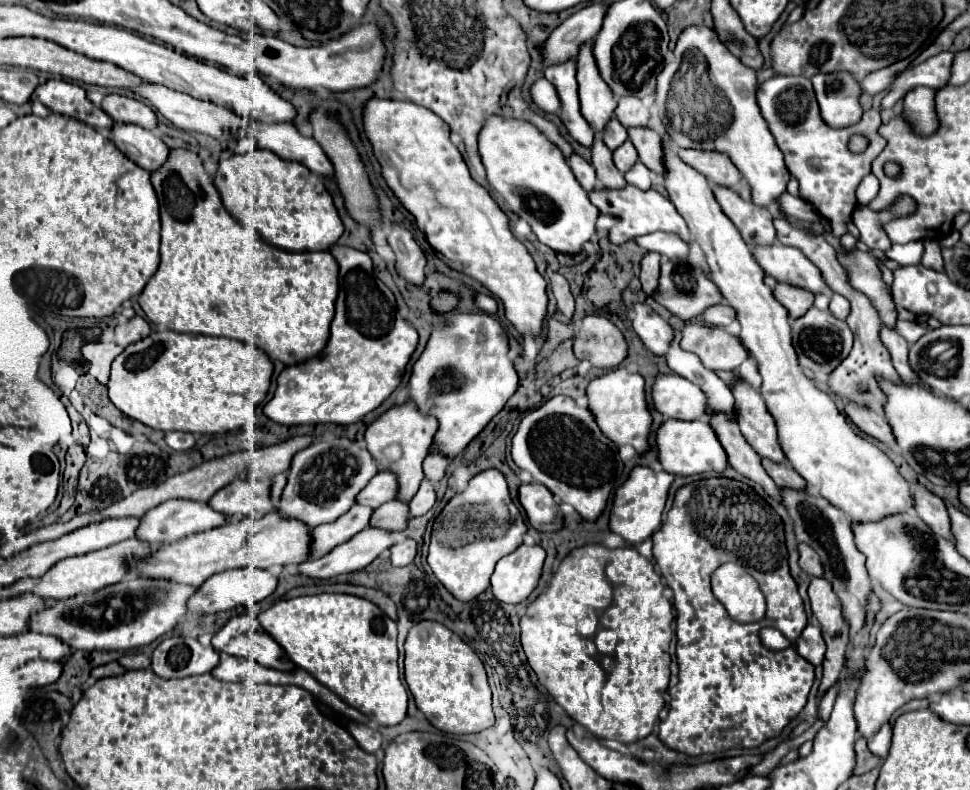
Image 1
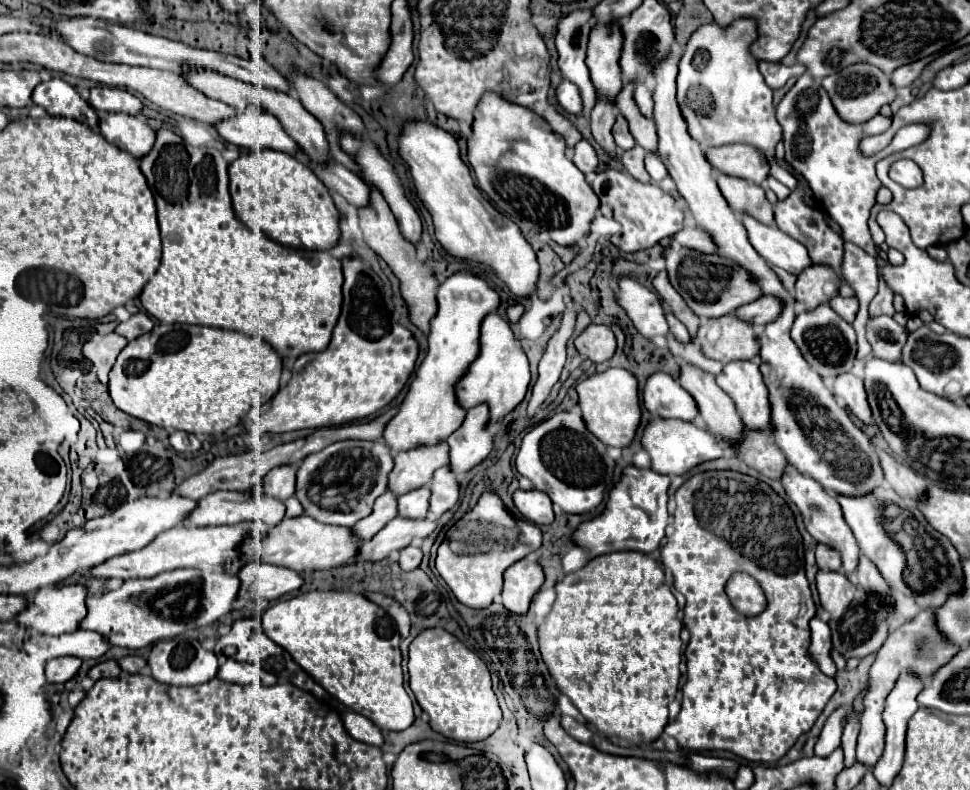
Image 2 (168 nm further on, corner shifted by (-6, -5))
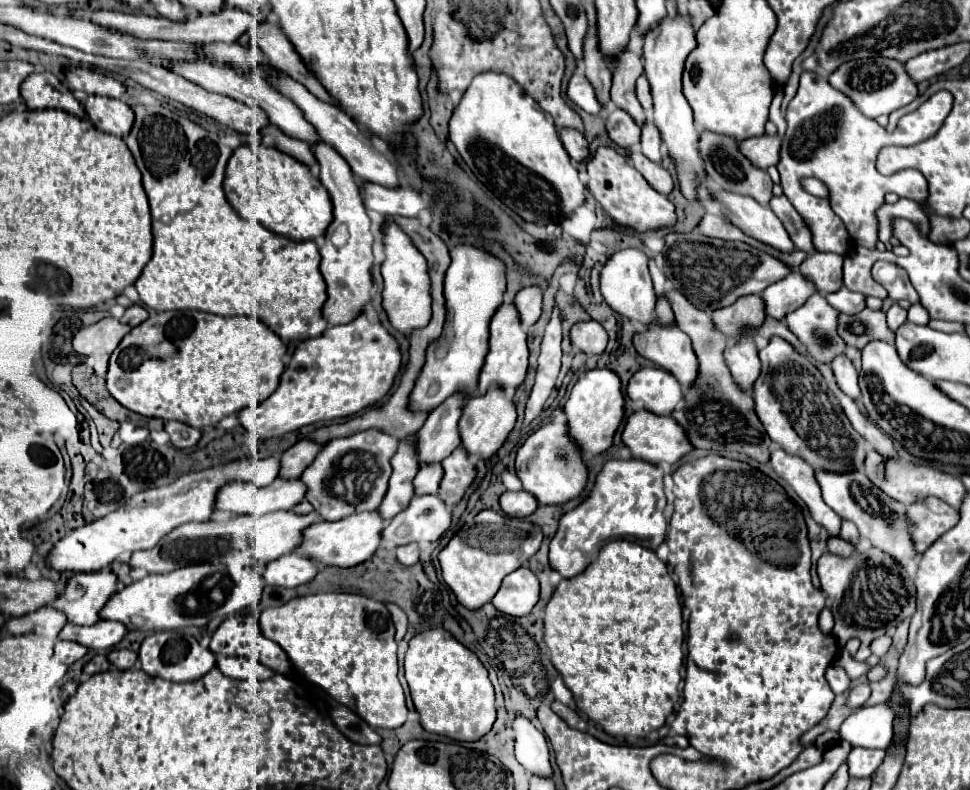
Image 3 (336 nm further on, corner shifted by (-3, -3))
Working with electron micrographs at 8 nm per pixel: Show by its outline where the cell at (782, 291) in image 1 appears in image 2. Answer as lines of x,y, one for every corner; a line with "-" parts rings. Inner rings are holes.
811,265
797,277
795,301
803,303
805,309
815,309
835,297
839,285
839,277
829,267

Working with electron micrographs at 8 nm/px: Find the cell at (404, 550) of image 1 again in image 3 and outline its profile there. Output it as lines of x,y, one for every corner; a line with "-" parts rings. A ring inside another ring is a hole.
408,543
408,545
396,547
396,557
402,565
416,565
418,563
418,553
420,553
418,543

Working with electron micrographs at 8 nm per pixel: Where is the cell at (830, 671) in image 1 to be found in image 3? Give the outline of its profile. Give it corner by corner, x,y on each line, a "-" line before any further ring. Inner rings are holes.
868,549
868,555
858,553
848,559
824,553
818,559
818,577
822,591
832,599
832,613
836,619
832,635
838,637
840,645
852,637
858,637
862,645
852,659
866,661
870,657
870,641
884,635
886,625
900,615
898,599
906,599
906,603
910,599
904,565
896,563
890,555
884,555
880,549

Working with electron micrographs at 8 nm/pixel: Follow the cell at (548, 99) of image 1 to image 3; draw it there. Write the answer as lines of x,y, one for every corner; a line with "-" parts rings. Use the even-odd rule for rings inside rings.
574,73
570,83
568,83
568,97
580,105
586,113
598,115
602,111
602,105
596,99
596,91
592,87
592,83
588,83
584,73

